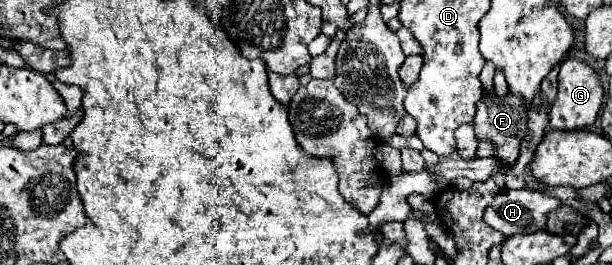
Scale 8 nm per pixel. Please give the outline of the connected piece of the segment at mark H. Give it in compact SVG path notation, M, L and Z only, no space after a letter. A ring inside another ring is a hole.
M502 189L500 195L484 211L484 221L504 233L506 237L516 233L540 231L546 227L546 215L560 207L560 199L544 195L532 189L508 191Z

